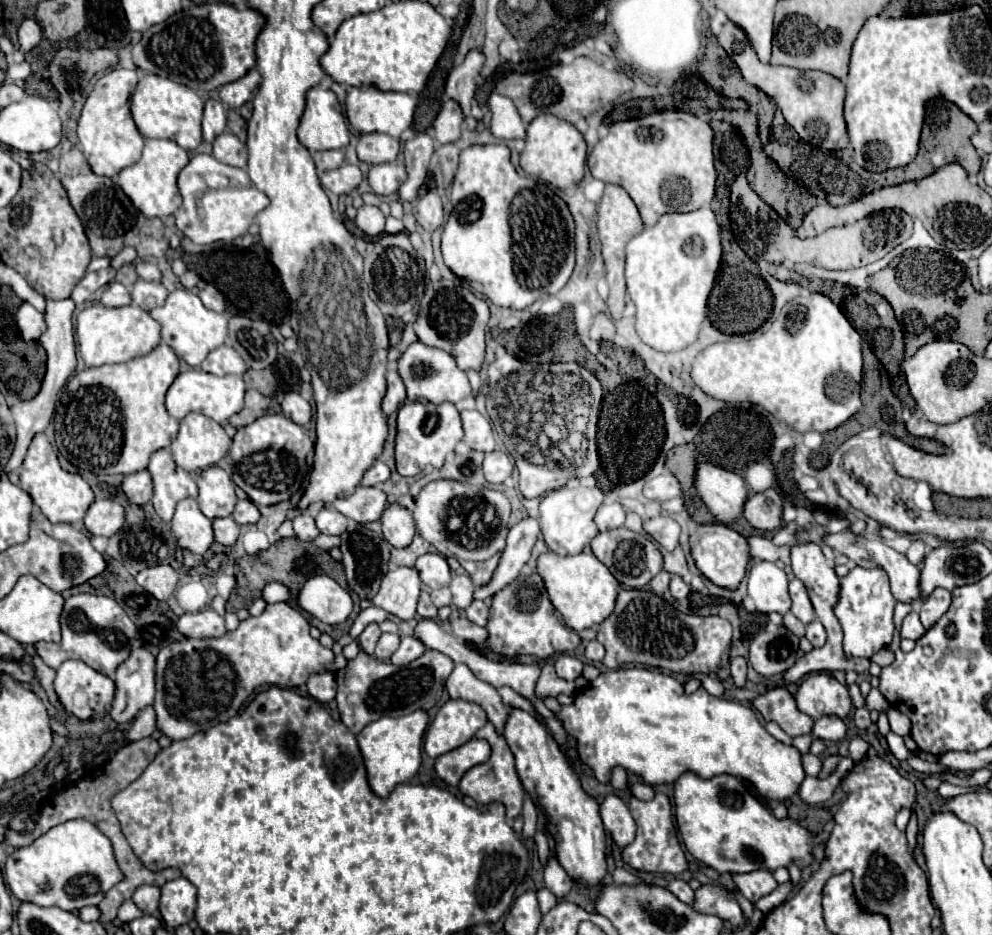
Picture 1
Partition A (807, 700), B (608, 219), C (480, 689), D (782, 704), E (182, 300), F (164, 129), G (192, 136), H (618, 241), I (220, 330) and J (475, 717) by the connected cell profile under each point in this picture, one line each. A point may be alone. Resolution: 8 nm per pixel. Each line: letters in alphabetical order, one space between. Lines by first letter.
A
B H
C
D
E I
F G
J

